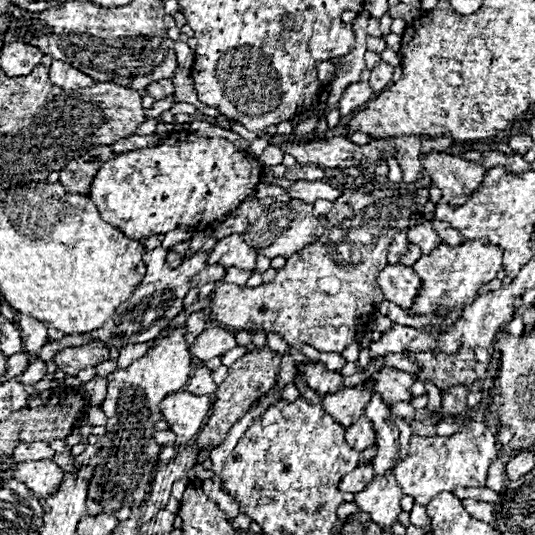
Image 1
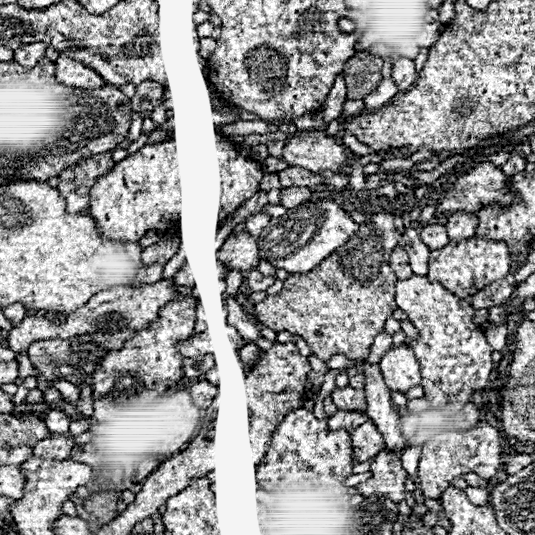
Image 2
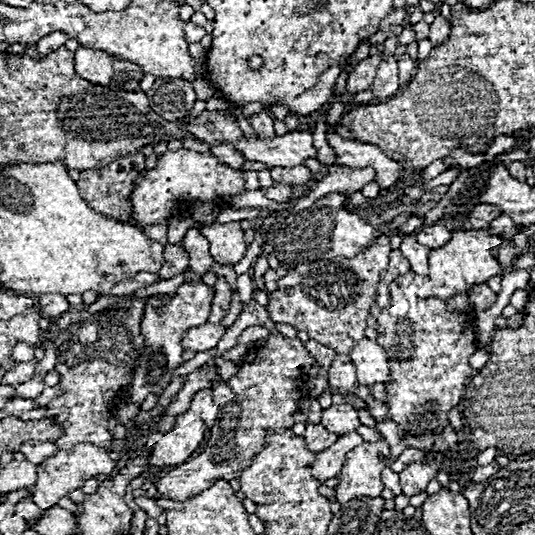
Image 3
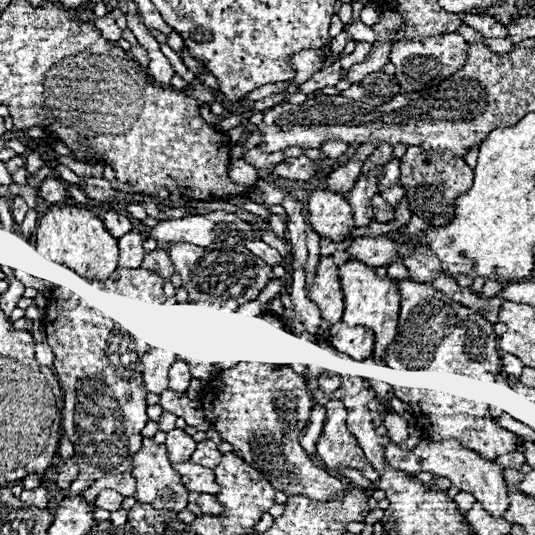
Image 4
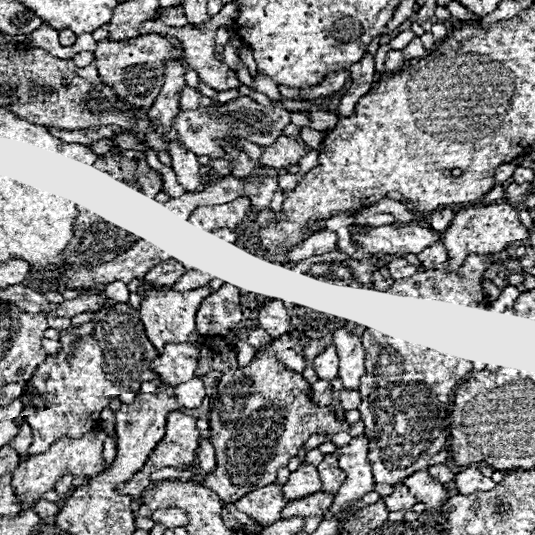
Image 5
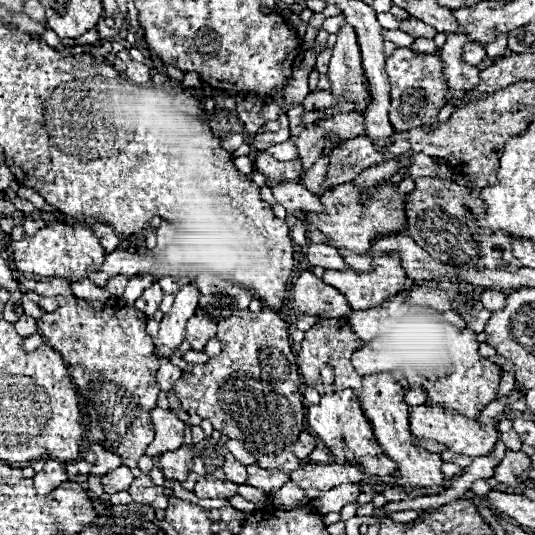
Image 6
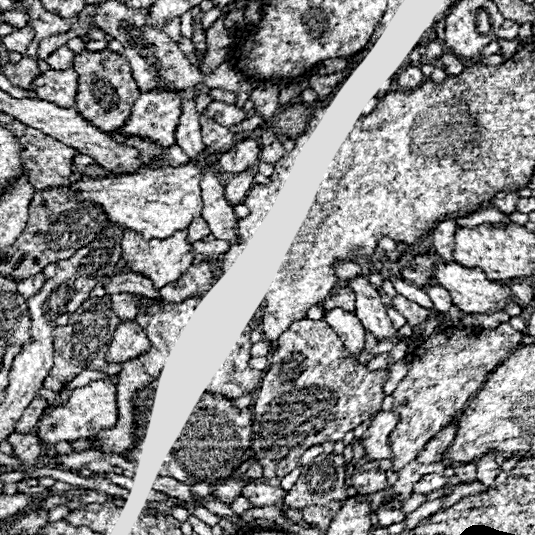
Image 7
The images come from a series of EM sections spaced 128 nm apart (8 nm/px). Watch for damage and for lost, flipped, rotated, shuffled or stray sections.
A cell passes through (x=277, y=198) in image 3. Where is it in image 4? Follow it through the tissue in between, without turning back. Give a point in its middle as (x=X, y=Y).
(x=299, y=169)

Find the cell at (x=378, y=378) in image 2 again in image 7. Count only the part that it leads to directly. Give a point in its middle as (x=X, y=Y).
(x=346, y=324)

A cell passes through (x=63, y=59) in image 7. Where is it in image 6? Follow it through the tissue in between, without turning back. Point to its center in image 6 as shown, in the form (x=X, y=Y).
(x=473, y=53)

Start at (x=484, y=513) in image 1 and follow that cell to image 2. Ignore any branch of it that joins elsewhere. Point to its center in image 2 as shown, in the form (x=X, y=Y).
(x=478, y=496)

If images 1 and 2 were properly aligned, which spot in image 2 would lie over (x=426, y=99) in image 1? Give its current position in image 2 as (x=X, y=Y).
(x=442, y=101)

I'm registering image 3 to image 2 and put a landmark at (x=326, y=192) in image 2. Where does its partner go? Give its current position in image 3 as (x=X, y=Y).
(x=328, y=189)

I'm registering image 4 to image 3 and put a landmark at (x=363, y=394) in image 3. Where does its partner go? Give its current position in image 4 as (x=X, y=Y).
(x=157, y=407)

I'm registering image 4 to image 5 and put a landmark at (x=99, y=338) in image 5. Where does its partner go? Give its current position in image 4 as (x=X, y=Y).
(x=447, y=328)

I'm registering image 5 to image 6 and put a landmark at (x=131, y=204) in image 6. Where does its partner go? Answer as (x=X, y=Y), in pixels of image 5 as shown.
(x=418, y=187)

